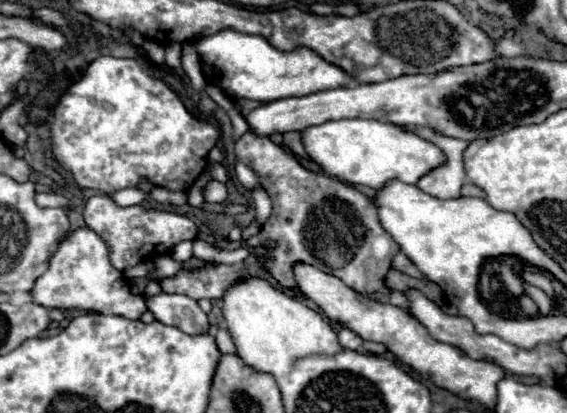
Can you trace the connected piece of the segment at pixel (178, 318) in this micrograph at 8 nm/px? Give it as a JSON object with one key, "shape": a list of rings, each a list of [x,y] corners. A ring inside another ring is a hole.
{"shape":[[[158,293],[146,299],[148,311],[166,325],[178,327],[188,335],[202,335],[208,331],[208,317],[198,307],[198,303],[186,295],[166,295]]]}

